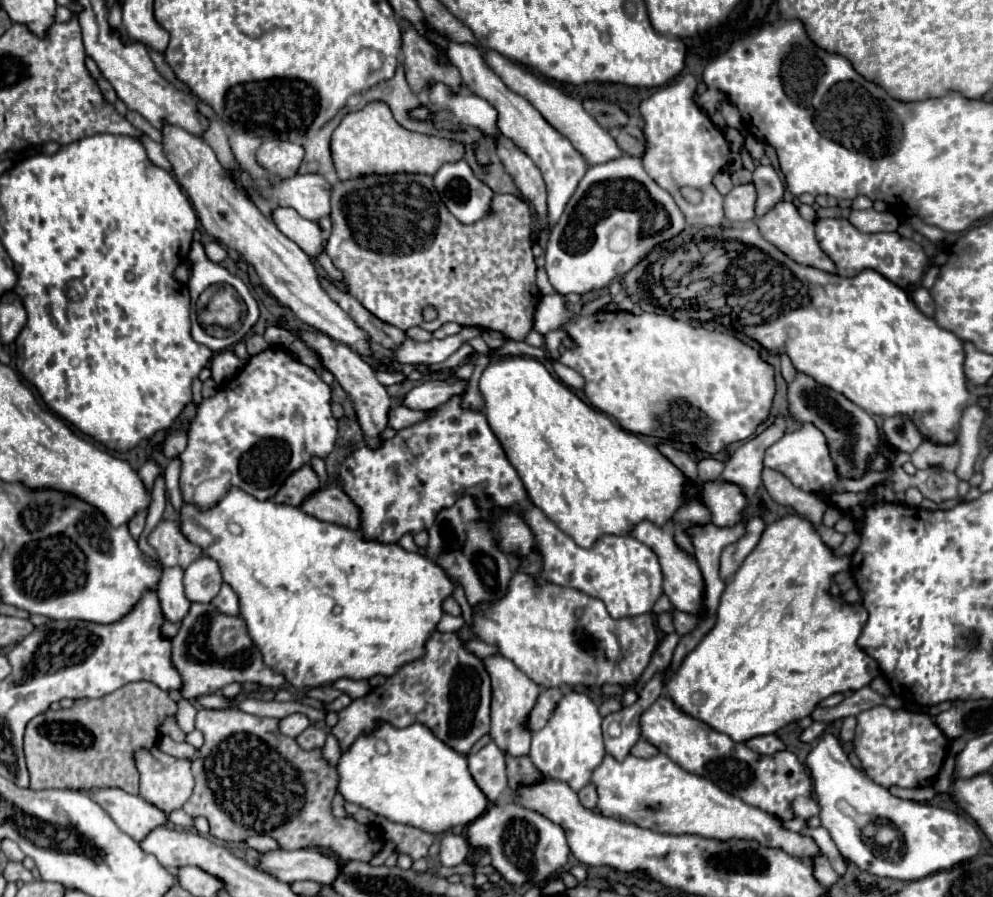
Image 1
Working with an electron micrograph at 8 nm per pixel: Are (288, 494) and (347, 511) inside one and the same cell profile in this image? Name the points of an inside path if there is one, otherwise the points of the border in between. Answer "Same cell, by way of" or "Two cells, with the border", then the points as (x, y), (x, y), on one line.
Two cells, with the border (301, 507), (306, 498), (309, 498), (314, 492), (323, 487)

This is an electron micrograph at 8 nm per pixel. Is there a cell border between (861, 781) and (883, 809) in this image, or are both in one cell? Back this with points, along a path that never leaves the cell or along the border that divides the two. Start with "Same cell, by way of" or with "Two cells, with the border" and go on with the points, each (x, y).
Same cell, by way of (872, 795)

